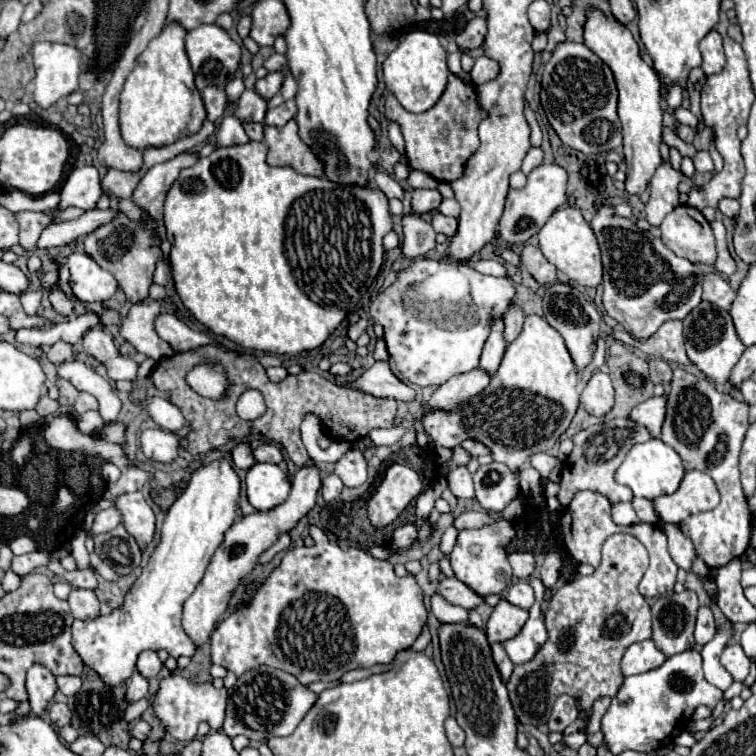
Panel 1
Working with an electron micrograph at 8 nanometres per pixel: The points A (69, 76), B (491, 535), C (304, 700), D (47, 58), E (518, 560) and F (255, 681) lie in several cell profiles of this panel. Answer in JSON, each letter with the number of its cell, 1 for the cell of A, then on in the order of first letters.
{"A":1,"B":2,"C":3,"D":1,"E":4,"F":3}

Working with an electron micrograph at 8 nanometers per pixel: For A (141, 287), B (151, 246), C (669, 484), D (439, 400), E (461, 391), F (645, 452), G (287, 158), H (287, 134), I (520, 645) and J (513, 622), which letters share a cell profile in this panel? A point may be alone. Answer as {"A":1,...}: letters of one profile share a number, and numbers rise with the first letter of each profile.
{"A":1,"B":1,"C":2,"D":3,"E":3,"F":2,"G":4,"H":4,"I":5,"J":6}

